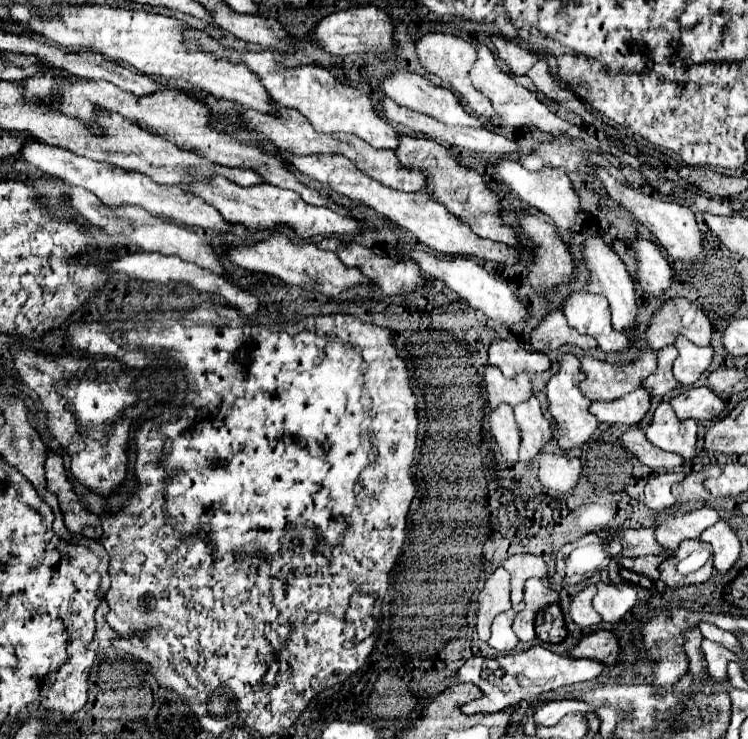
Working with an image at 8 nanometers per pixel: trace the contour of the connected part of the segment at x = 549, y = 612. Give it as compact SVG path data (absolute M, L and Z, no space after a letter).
M557 603L549 605L547 609L537 613L535 631L537 631L537 637L543 643L561 643L561 641L565 641L567 627L565 627L565 619L563 619L563 613L561 613Z

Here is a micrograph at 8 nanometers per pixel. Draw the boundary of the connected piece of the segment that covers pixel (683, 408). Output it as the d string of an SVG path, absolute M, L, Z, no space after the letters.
M697 387L673 397L671 407L679 419L695 419L695 421L713 421L719 419L725 411L725 401L715 395L709 387Z

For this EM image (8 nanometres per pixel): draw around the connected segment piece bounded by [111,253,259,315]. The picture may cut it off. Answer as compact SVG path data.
M131 253L125 255L117 261L111 263L111 271L115 273L123 273L123 275L131 275L143 281L155 281L155 283L187 283L199 291L207 291L207 293L217 293L221 297L227 299L227 303L235 309L239 309L243 315L255 315L259 311L259 299L247 291L237 289L231 281L227 281L221 275L215 275L213 271L207 271L195 263L183 261L177 255L159 255L159 253Z

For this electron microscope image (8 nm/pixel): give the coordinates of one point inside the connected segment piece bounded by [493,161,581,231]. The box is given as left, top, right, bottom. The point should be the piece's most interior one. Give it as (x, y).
(551, 191)

